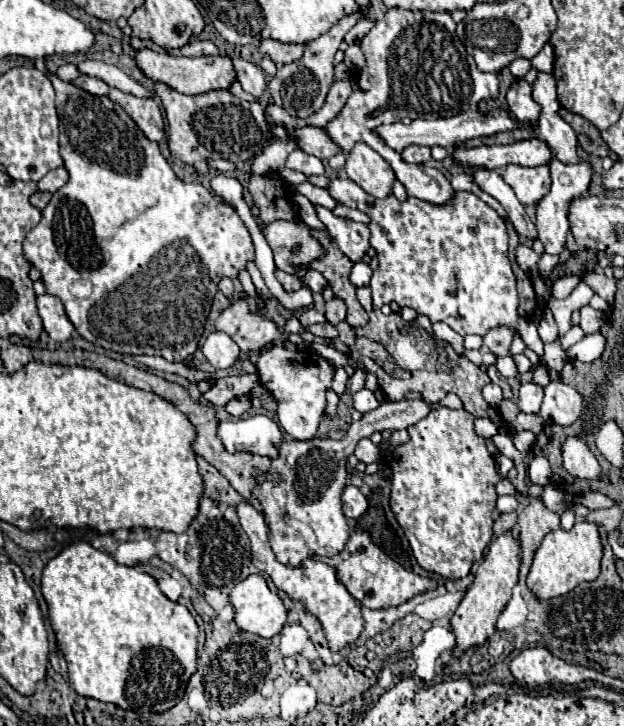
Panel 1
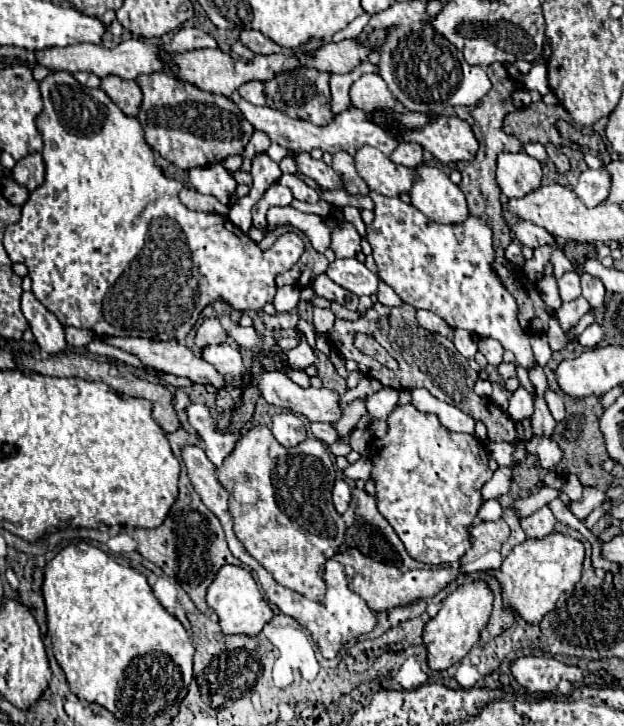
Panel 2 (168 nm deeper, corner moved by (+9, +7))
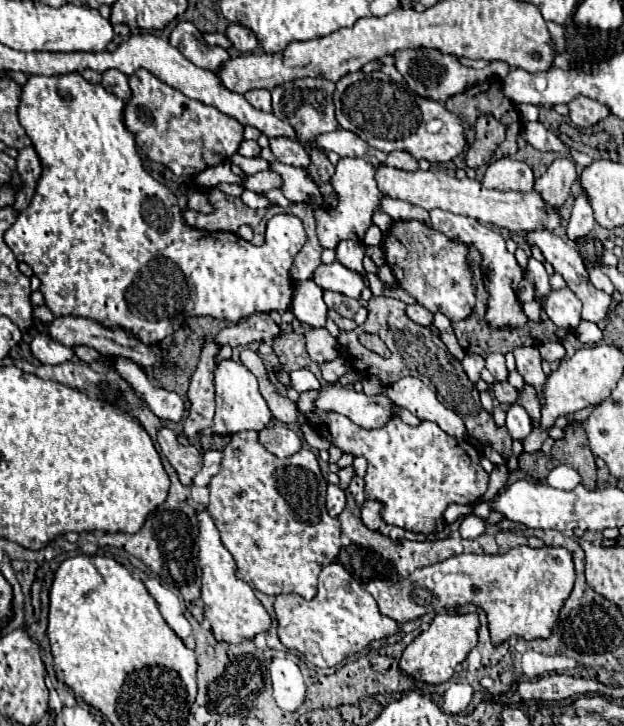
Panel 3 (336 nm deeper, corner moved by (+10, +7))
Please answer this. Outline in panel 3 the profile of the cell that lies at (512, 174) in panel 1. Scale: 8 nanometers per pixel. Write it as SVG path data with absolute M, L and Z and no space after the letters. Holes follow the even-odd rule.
M502 157L488 165L482 185L496 191L532 191L534 173L526 163Z

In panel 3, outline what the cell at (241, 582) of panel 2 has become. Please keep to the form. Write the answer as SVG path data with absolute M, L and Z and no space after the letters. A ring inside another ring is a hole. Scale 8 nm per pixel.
M208 511L198 513L198 563L202 569L200 597L204 601L204 617L210 621L212 633L218 641L242 643L270 629L270 615L256 599L254 589L246 581L236 577L234 557L226 551L226 547L222 547L218 529Z

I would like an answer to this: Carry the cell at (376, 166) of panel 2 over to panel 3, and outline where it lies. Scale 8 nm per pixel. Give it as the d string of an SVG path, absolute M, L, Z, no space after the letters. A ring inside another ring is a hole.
M378 165L376 167L376 181L378 187L390 195L392 199L402 199L408 203L414 203L422 209L444 209L458 215L466 215L472 219L478 219L480 223L492 223L496 227L504 227L508 231L536 231L536 229L556 229L560 225L560 215L556 209L544 209L542 197L532 193L518 193L518 191L494 191L482 187L476 179L456 179L450 177L446 171L416 171L408 173L402 169Z

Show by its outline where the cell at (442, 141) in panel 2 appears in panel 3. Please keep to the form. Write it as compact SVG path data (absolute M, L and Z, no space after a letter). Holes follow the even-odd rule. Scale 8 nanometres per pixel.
M354 71L350 75L344 75L340 81L336 81L334 107L336 107L336 119L342 129L354 131L360 139L364 139L382 153L408 151L416 159L428 159L430 163L444 163L462 153L466 145L462 121L454 113L450 113L444 107L444 103L414 95L406 85L392 81L382 71L372 71L372 73ZM434 119L438 119L442 125L436 133L426 129L426 125Z

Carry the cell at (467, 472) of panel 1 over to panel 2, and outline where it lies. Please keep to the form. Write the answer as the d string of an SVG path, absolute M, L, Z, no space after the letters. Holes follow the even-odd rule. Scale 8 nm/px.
M399 405L387 417L389 431L383 439L373 439L371 443L371 463L373 481L377 485L377 507L379 513L389 521L399 539L403 541L407 553L425 565L457 563L471 547L471 527L473 519L483 505L481 487L491 479L487 467L489 455L479 439L467 433L447 431L439 423L437 415L421 413L413 405Z

